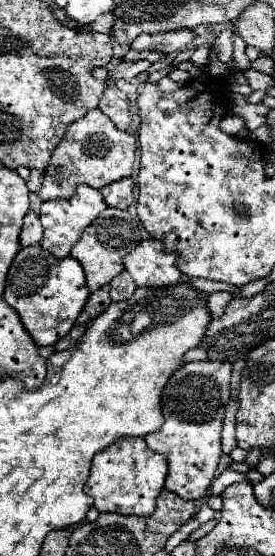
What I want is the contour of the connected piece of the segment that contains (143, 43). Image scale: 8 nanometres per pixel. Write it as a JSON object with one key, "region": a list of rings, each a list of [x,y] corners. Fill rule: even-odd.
{"region":[[[160,31],[158,35],[138,35],[134,43],[130,45],[136,51],[142,49],[156,49],[162,53],[174,53],[174,51],[184,51],[194,39],[194,31]]]}

